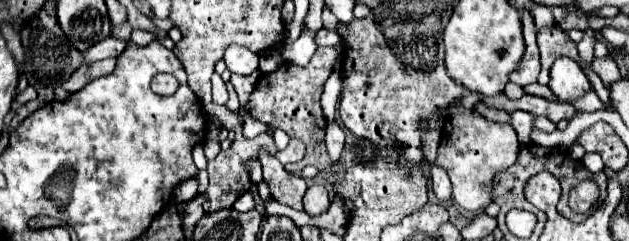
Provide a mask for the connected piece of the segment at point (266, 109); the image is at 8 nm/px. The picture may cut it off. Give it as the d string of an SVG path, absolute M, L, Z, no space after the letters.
M318 48L308 66L296 66L290 62L284 62L278 70L270 74L262 74L256 82L256 88L250 96L250 110L252 116L260 122L266 122L274 128L284 130L286 134L300 138L306 146L306 156L298 164L288 164L290 174L298 174L304 166L312 164L320 172L330 172L334 168L326 146L324 146L324 130L326 130L326 118L320 108L320 94L326 78L332 74L334 60L338 58L336 48Z

